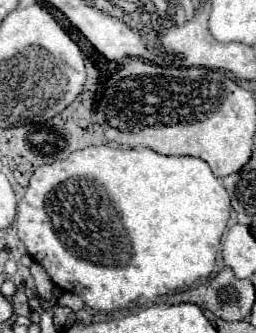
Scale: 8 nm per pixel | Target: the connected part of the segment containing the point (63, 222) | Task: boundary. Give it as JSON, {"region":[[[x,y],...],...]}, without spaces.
{"region":[[[85,147],[79,151],[73,151],[67,159],[55,161],[49,165],[41,165],[35,169],[31,175],[31,181],[27,185],[27,191],[23,199],[19,201],[17,209],[17,231],[19,239],[27,247],[27,253],[49,273],[51,281],[59,285],[61,289],[79,295],[85,305],[89,305],[95,311],[113,311],[123,309],[129,303],[149,303],[155,301],[157,297],[167,295],[167,293],[187,289],[199,279],[209,279],[219,270],[216,270],[218,253],[222,253],[220,259],[223,259],[223,245],[229,229],[240,223],[237,215],[233,214],[234,209],[231,206],[231,200],[223,181],[215,177],[209,169],[209,165],[199,159],[199,157],[167,157],[161,153],[155,153],[149,147],[131,147],[131,149],[113,149],[113,147]]]}

